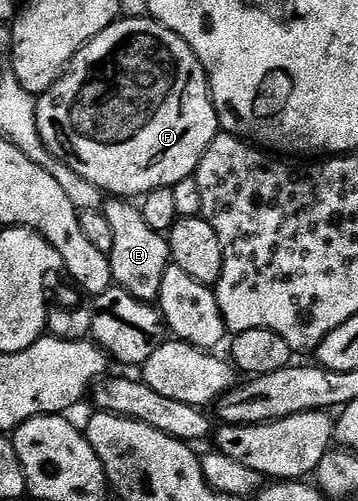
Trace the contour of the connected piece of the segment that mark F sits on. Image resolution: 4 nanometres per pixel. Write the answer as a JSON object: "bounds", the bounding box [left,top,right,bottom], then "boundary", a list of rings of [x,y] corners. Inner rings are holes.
{"bounds":[35,16,221,196],"boundary":[[[150,16],[146,18],[120,17],[118,22],[105,28],[105,32],[93,36],[93,40],[89,40],[89,44],[85,44],[85,48],[81,48],[81,52],[77,52],[77,56],[71,62],[71,67],[68,68],[61,81],[53,84],[53,88],[38,99],[35,107],[35,119],[37,128],[47,147],[50,148],[51,154],[57,156],[69,168],[73,168],[73,172],[77,172],[77,176],[85,176],[85,180],[89,180],[89,184],[97,184],[97,188],[101,188],[111,196],[135,196],[131,194],[146,196],[149,192],[170,188],[181,180],[192,177],[199,167],[201,156],[221,130],[219,117],[215,111],[215,102],[211,98],[211,83],[198,56],[193,52],[193,48],[189,48],[189,44],[180,34],[165,28]]]}

